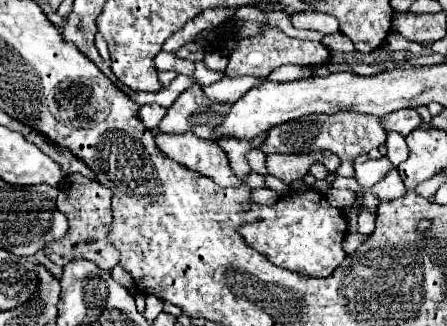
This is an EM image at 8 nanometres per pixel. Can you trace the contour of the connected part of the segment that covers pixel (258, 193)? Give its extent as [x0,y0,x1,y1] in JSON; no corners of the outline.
[251,188,279,206]

